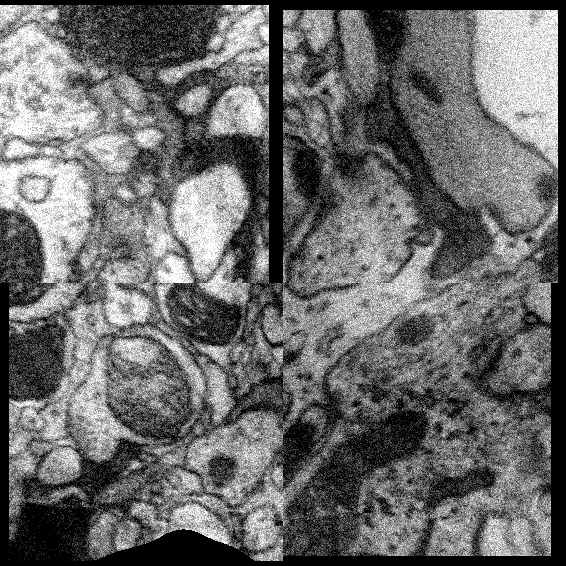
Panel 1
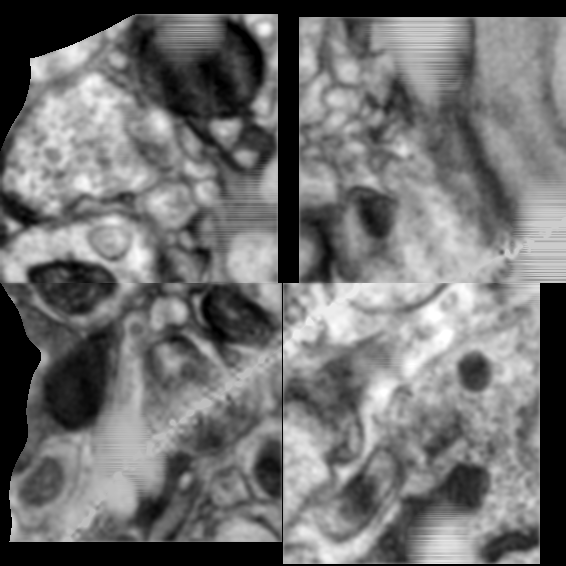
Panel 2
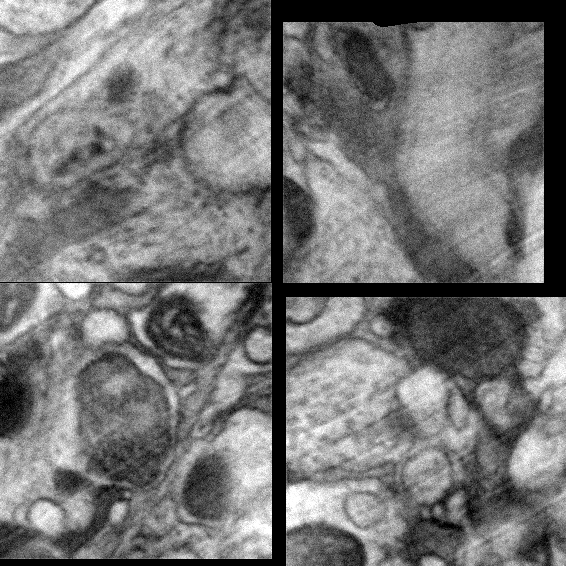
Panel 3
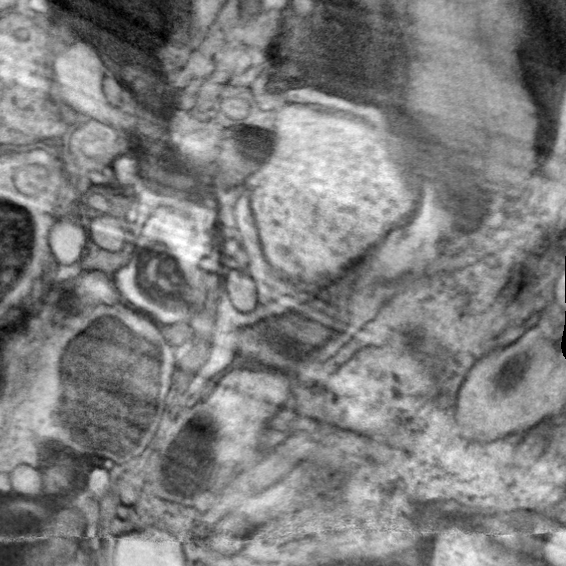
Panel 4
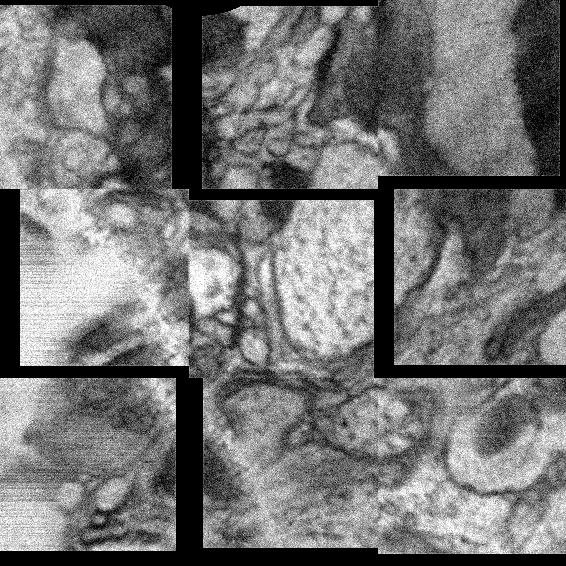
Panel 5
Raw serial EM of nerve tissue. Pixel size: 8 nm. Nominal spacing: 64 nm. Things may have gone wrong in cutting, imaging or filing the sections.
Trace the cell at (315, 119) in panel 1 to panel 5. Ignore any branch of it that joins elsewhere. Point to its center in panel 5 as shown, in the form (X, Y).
(340, 270)

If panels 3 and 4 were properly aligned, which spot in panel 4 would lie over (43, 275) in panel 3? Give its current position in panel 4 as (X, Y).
(350, 503)

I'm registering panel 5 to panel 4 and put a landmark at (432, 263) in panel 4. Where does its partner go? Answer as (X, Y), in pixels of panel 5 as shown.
(436, 319)

